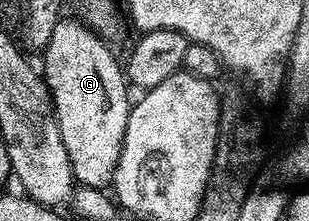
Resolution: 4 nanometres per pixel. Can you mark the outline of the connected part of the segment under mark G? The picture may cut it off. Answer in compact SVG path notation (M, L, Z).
M60 17L49 44L41 52L43 66L41 73L51 90L51 99L55 105L55 115L61 128L61 140L65 143L65 152L69 152L69 164L79 186L92 186L98 190L110 187L115 181L115 169L121 160L121 148L125 140L125 128L131 115L133 98L127 95L129 83L124 67L115 59L115 54L102 42L100 35L87 25L86 21Z

